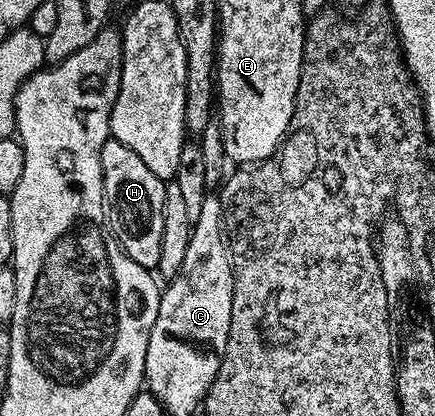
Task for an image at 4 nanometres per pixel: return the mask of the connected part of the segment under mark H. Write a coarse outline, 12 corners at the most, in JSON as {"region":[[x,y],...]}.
{"region":[[117,138],[102,144],[104,213],[150,271],[162,252],[165,179]]}

